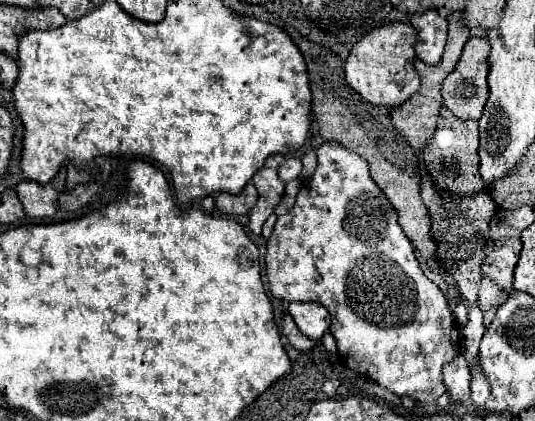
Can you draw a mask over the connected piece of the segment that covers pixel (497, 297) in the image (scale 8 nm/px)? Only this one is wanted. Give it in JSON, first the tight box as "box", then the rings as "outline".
{"box":[477,276,509,326],"outline":[[[487,276],[481,278],[477,304],[479,304],[479,308],[481,308],[483,316],[485,316],[485,326],[491,324],[491,320],[493,320],[497,308],[499,308],[507,298],[509,298],[509,294],[505,294],[505,290],[501,290],[491,278],[487,278]]]}

